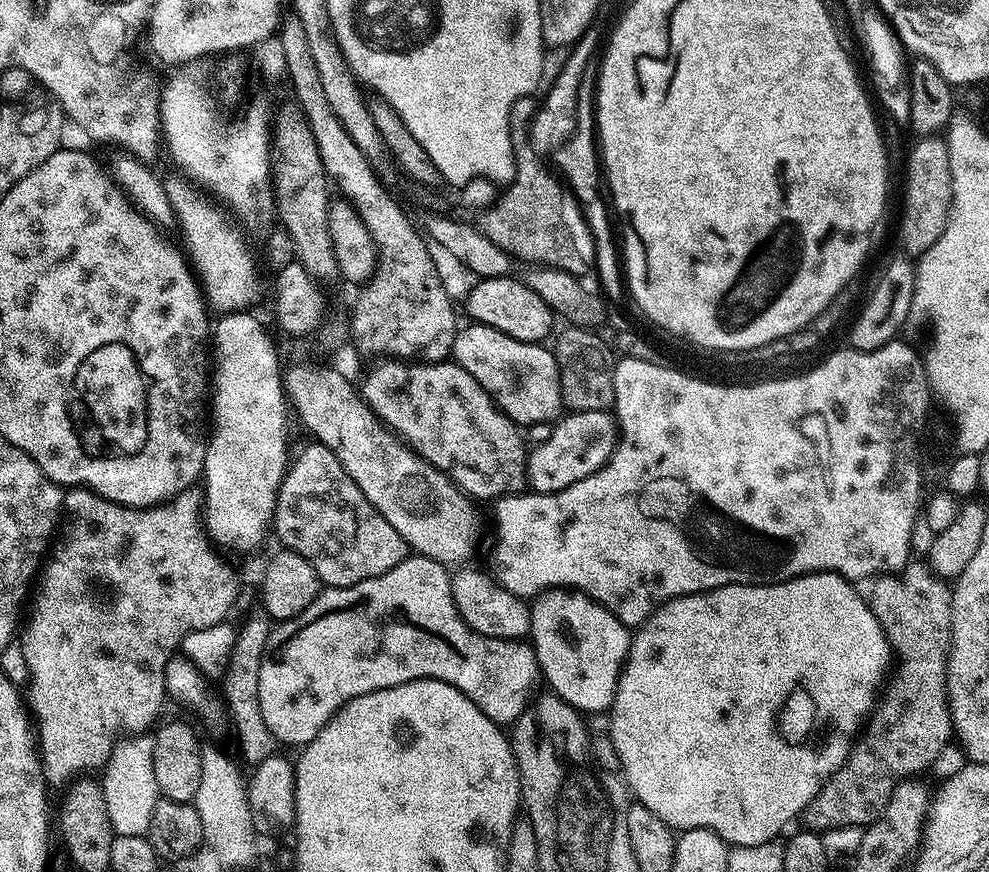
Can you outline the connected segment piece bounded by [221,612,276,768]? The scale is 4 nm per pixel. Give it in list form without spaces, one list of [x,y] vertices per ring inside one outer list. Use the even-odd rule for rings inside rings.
[[[262,612],[252,615],[242,626],[236,631],[234,646],[231,648],[230,658],[228,659],[227,666],[222,673],[222,696],[224,699],[225,707],[227,708],[230,722],[234,724],[234,730],[238,738],[238,746],[244,758],[243,763],[250,764],[249,767],[258,767],[268,757],[275,755],[276,741],[266,728],[266,724],[262,722],[261,707],[258,706],[258,673],[261,669],[261,654],[265,652],[266,642],[271,636],[272,622],[271,619]]]

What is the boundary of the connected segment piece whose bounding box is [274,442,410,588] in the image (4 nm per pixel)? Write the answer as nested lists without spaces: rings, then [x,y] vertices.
[[[312,442],[309,448],[295,453],[290,467],[284,473],[284,480],[276,495],[276,514],[274,517],[274,536],[281,540],[283,547],[289,552],[296,552],[310,566],[314,566],[316,577],[321,585],[330,588],[352,588],[366,578],[374,578],[386,574],[386,570],[394,570],[398,562],[409,555],[410,549],[402,534],[370,506],[366,494],[358,490],[354,478],[346,474],[346,470],[338,462],[338,458],[325,444]]]

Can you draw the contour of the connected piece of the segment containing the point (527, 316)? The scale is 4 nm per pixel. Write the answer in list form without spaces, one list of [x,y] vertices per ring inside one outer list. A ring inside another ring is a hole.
[[[515,275],[490,276],[475,281],[476,285],[468,292],[468,312],[471,319],[478,324],[485,324],[494,330],[502,330],[502,334],[510,334],[510,338],[518,338],[522,342],[539,344],[553,335],[552,320],[554,313],[534,290],[523,280],[515,280]]]

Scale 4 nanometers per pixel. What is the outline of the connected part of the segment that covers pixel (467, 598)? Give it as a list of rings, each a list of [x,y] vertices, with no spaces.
[[[464,566],[451,573],[452,597],[458,614],[479,636],[499,640],[524,640],[532,631],[532,609],[529,601],[506,590],[491,575]]]

